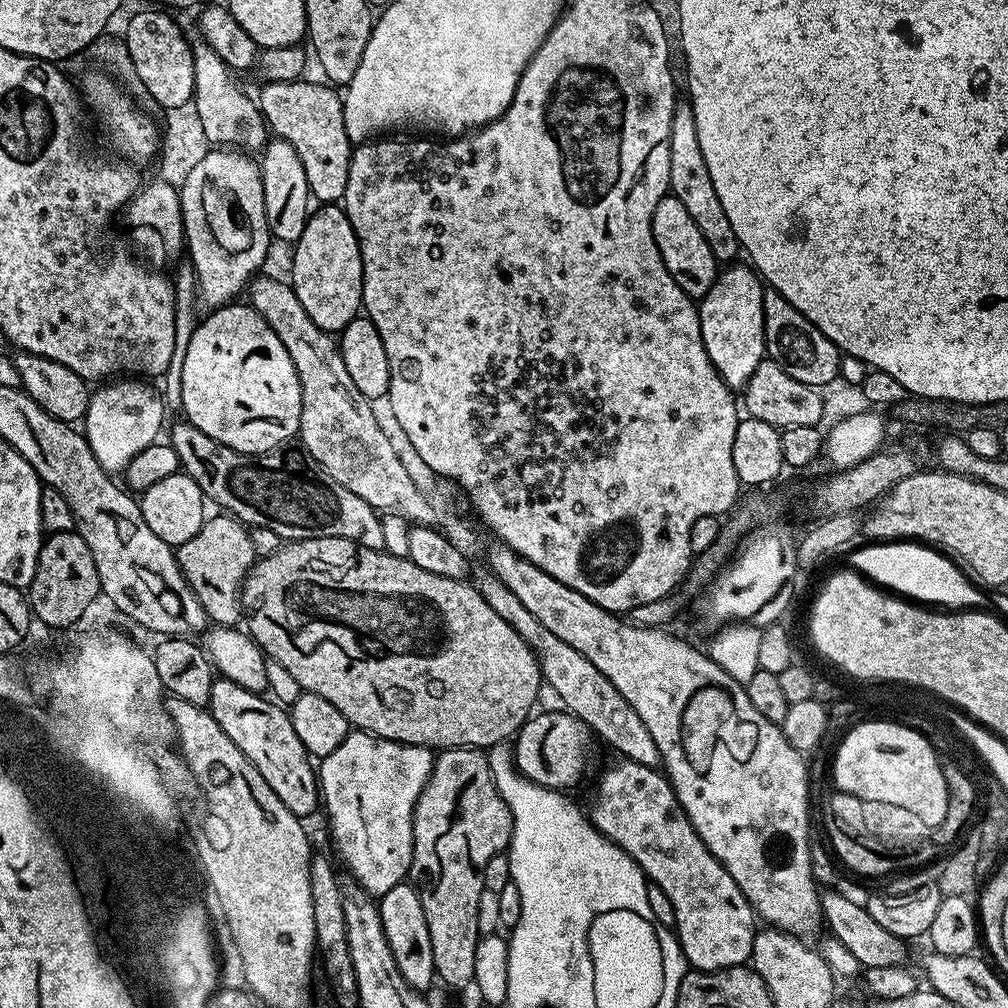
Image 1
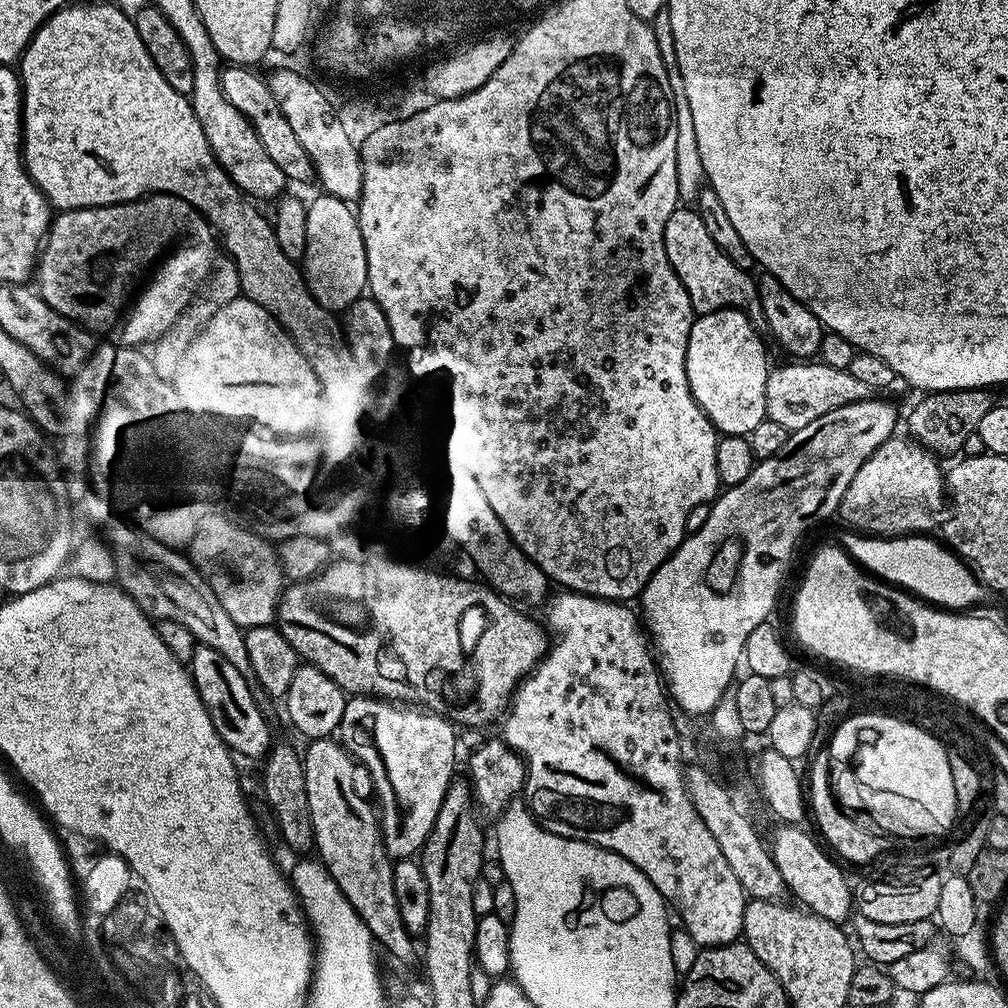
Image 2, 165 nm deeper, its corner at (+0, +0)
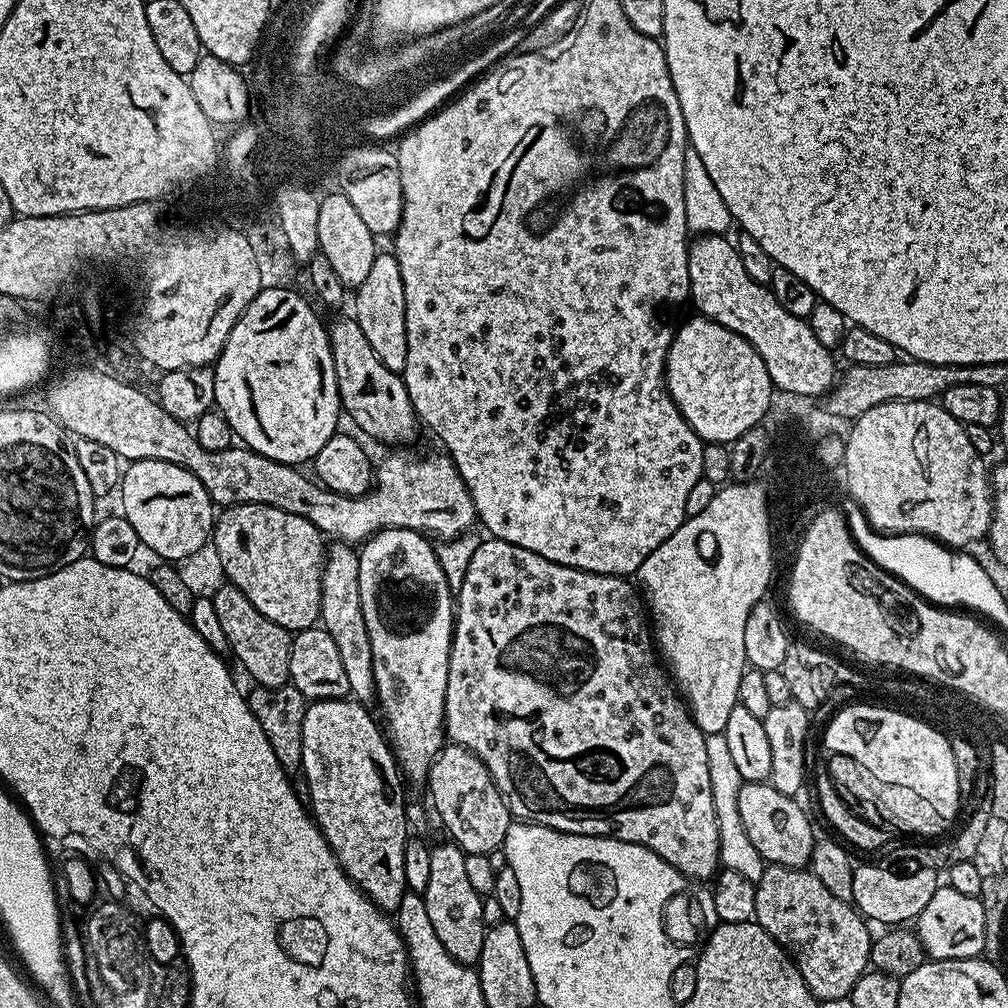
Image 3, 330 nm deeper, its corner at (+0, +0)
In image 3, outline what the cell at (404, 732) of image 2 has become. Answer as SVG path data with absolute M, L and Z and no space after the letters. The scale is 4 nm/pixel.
M381 528L376 535L363 541L359 549L358 566L362 614L366 618L370 650L374 654L375 703L380 704L379 715L382 720L384 715L386 739L392 755L396 757L399 771L420 785L427 781L432 761L446 743L444 703L454 627L454 588L448 585L448 576L431 542L427 535L415 532L412 528Z

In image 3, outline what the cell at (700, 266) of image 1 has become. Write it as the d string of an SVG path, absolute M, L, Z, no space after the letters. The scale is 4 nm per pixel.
M700 234L689 243L688 246L688 273L691 282L688 283L690 304L698 310L699 315L707 316L708 319L724 324L726 330L746 338L754 350L766 362L766 370L770 374L773 385L777 389L788 389L793 394L808 395L820 398L831 389L838 376L838 367L831 360L830 350L822 346L815 338L811 326L806 323L805 317L795 316L780 308L778 298L774 298L771 290L766 290L765 285L756 284L754 278L746 274L746 266L738 258L738 250L727 235L710 236Z

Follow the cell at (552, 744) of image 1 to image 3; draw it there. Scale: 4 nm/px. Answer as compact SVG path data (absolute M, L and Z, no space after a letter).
M445 743L432 761L426 789L432 808L440 815L440 824L448 831L447 839L470 856L486 856L495 848L503 848L508 828L514 817L508 811L504 795L498 790L490 770L462 744Z

